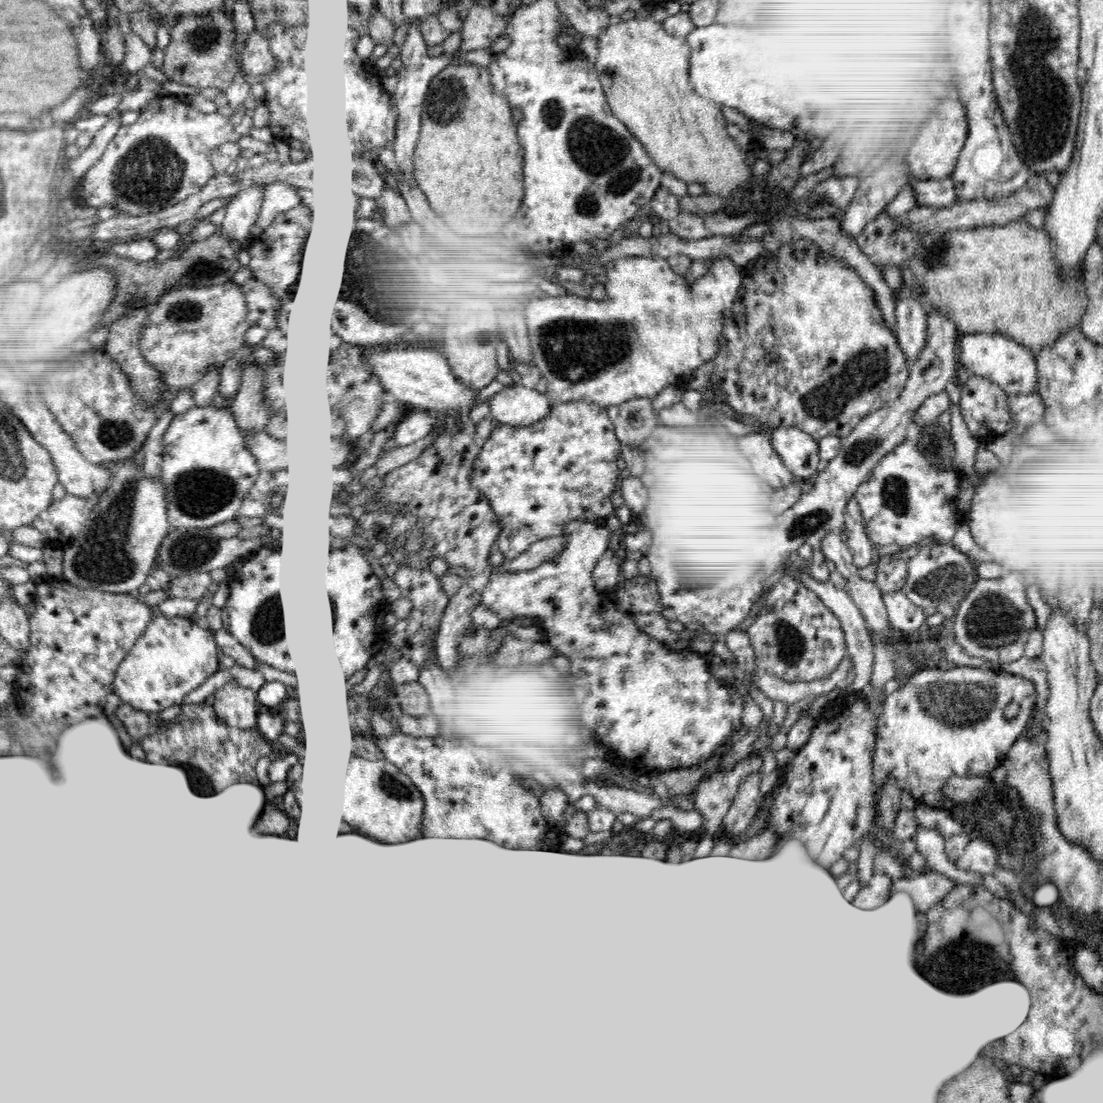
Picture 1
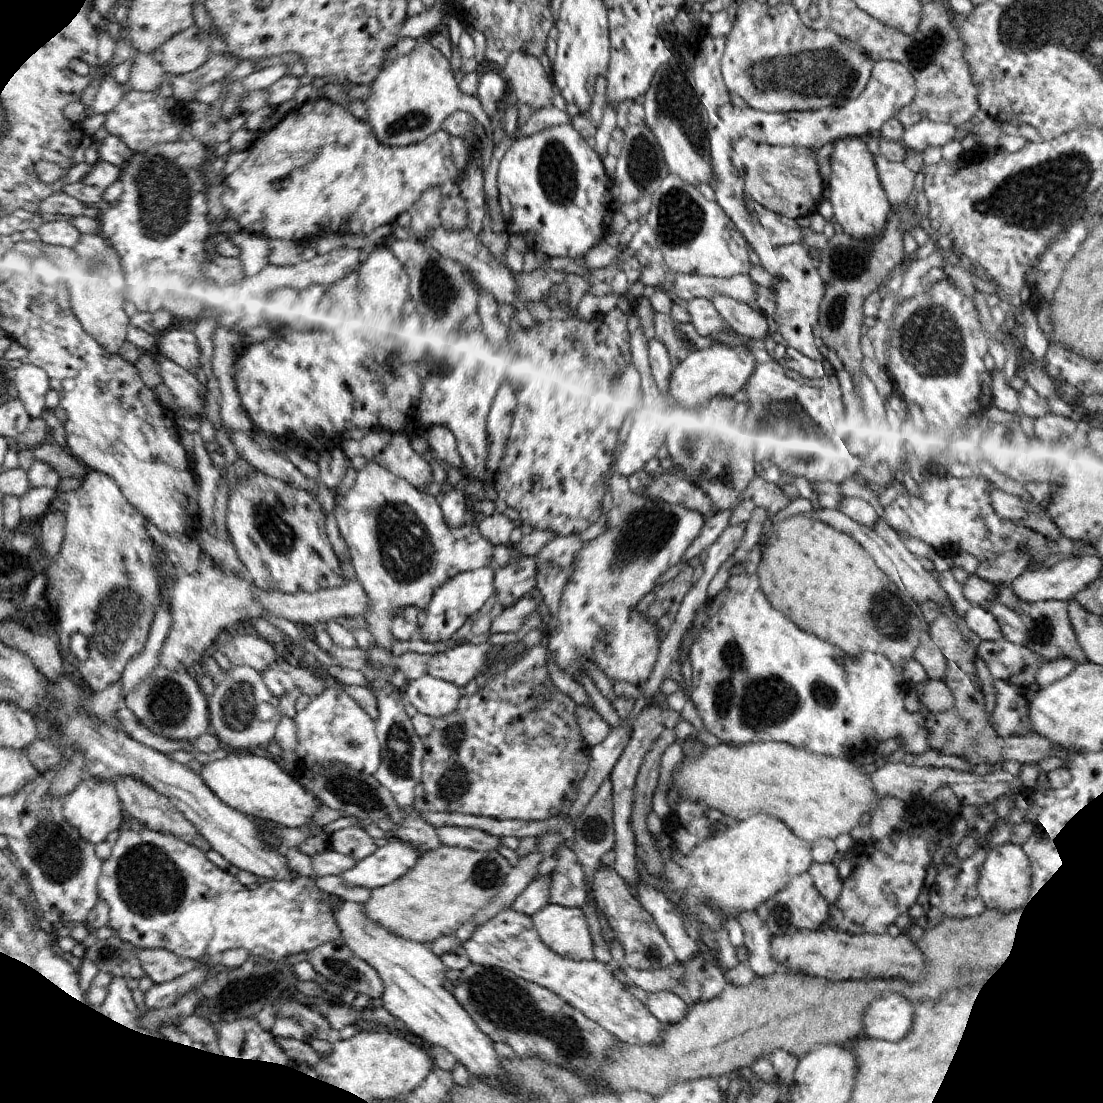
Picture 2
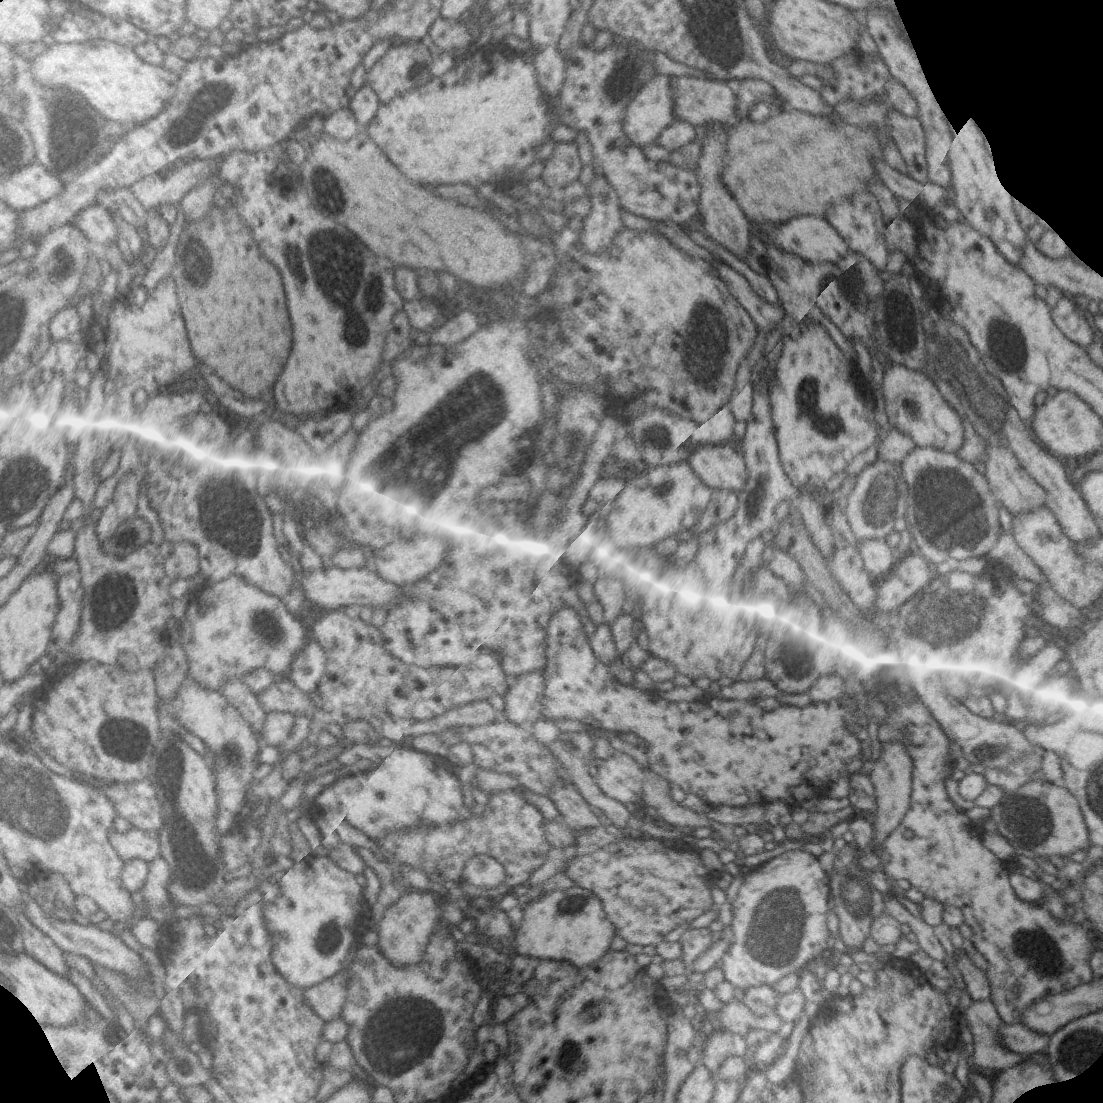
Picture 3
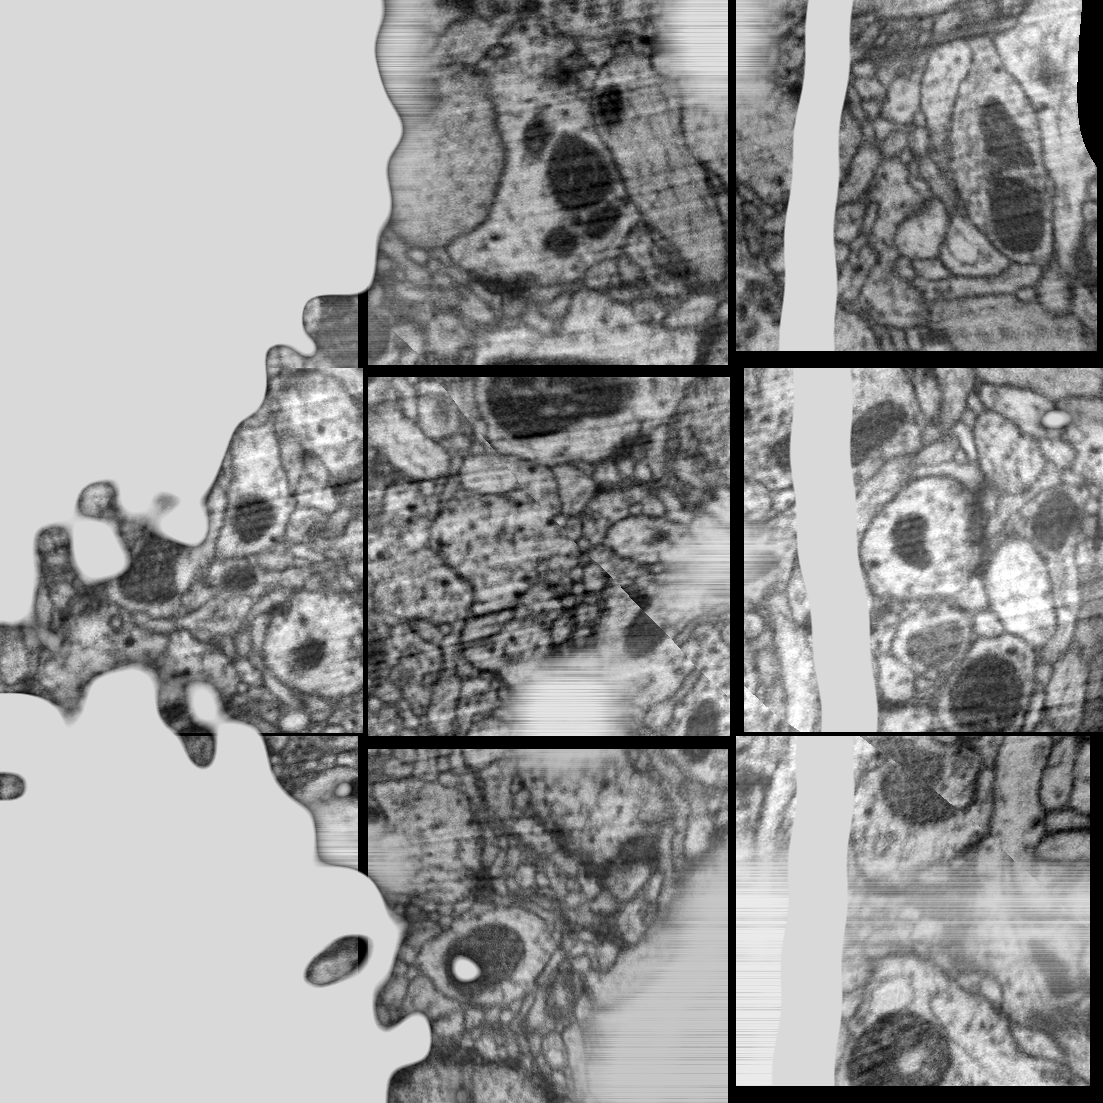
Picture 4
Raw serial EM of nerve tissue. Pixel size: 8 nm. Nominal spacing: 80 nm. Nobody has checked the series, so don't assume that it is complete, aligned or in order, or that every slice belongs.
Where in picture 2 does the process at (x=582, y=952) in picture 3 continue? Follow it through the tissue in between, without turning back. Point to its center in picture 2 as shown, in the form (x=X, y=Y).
(x=412, y=96)

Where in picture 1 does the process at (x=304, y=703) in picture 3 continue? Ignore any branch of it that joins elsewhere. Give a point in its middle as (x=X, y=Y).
(x=275, y=456)

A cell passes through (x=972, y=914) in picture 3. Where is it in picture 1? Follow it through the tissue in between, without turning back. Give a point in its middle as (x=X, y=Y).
(x=826, y=800)

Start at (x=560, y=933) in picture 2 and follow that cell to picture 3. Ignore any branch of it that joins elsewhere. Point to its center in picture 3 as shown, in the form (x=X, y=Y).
(x=652, y=111)

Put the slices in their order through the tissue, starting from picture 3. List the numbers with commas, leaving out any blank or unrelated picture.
3, 4, 1, 2

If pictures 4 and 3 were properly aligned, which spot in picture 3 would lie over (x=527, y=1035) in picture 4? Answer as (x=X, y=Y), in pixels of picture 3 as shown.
(x=854, y=939)

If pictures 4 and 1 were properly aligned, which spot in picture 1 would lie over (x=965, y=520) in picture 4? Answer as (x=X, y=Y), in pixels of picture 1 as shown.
(x=949, y=481)

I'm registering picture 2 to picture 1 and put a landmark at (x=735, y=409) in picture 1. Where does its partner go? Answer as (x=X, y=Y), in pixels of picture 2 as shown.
(x=498, y=664)

